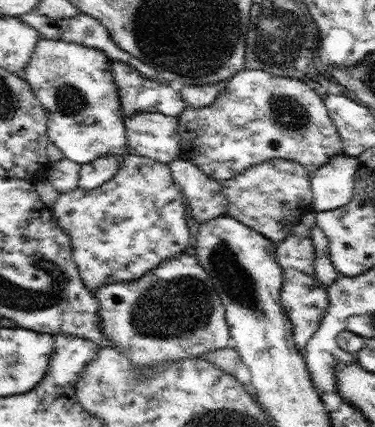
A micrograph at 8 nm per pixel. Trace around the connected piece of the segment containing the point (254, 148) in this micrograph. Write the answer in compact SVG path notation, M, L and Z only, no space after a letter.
M242 70L222 84L216 101L207 107L187 107L178 117L180 159L195 164L210 179L223 182L243 173L250 167L276 159L289 159L302 165L312 175L330 162L330 158L345 153L344 144L330 119L323 96L312 91L306 83L267 71Z

